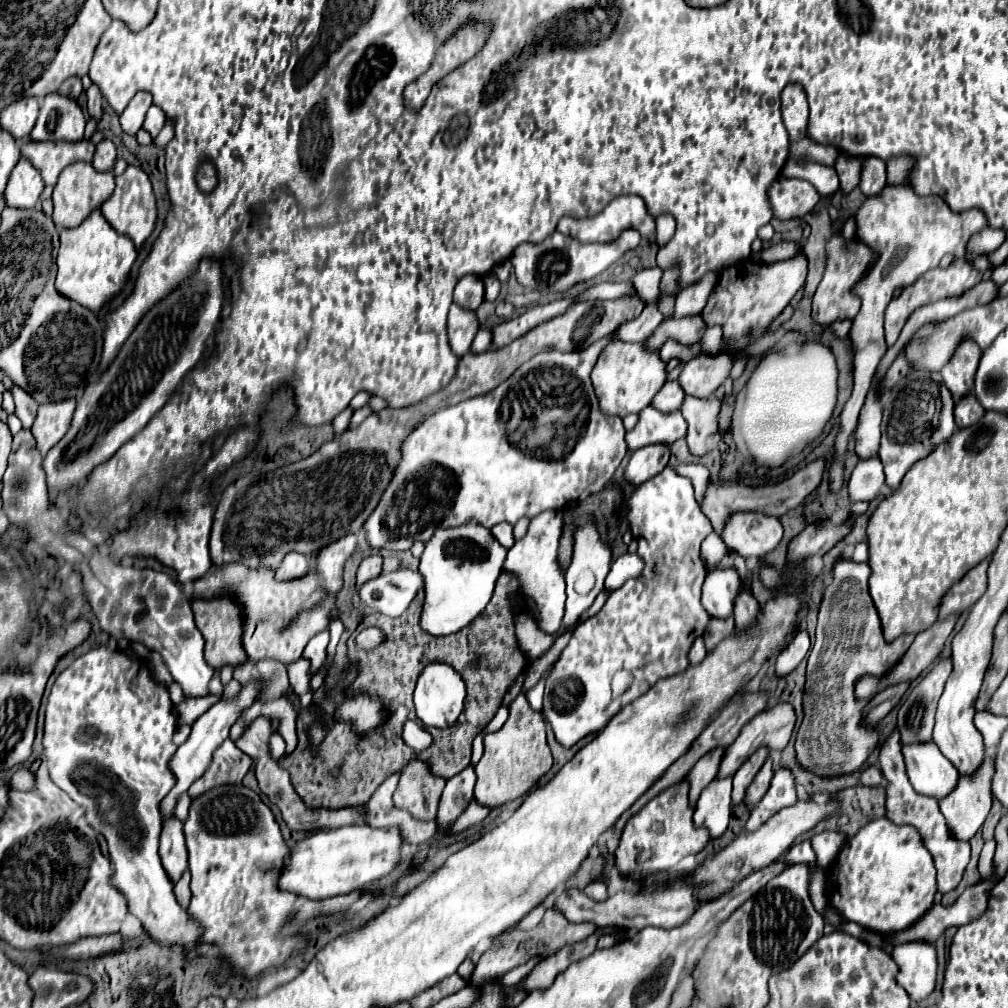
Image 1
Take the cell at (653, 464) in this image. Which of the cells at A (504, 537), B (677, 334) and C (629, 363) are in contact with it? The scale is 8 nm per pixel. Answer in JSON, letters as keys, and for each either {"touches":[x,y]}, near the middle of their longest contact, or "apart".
{"A":"apart","B":"apart","C":"apart"}

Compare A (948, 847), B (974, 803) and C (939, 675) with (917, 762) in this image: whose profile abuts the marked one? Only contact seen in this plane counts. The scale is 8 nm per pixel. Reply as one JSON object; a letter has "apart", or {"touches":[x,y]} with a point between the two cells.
{"A":{"touches":[911,782]},"B":{"touches":[952,791]},"C":{"touches":[917,742]}}

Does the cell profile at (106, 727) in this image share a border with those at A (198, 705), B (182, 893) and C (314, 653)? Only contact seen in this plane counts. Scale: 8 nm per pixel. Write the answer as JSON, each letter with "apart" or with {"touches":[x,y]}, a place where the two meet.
{"A":{"touches":[176,714]},"B":{"touches":[176,897]},"C":"apart"}

